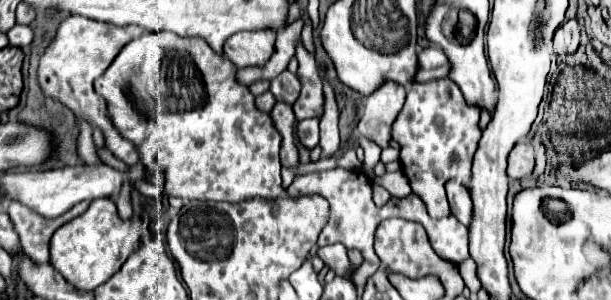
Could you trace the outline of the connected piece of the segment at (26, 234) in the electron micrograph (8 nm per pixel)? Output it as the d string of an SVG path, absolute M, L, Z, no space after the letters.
M88 200L78 202L70 212L66 212L58 220L46 220L46 218L32 212L32 228L16 228L16 234L20 236L20 246L22 246L24 254L30 256L38 264L46 264L50 258L50 252L48 252L50 238L56 232L56 228L60 228L62 224L80 216L88 206L90 206Z

